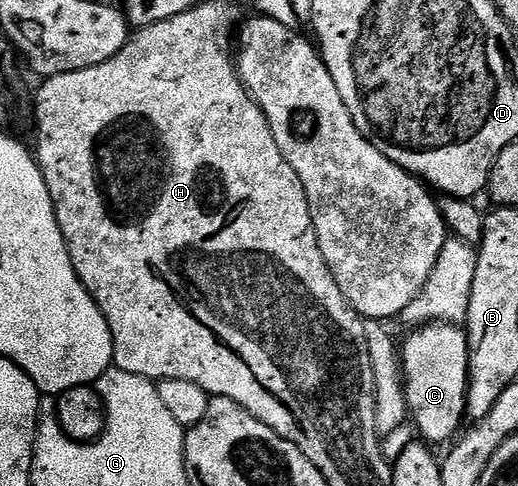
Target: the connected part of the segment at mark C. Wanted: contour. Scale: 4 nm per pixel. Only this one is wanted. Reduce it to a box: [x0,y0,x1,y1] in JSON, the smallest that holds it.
[402,323,468,444]

